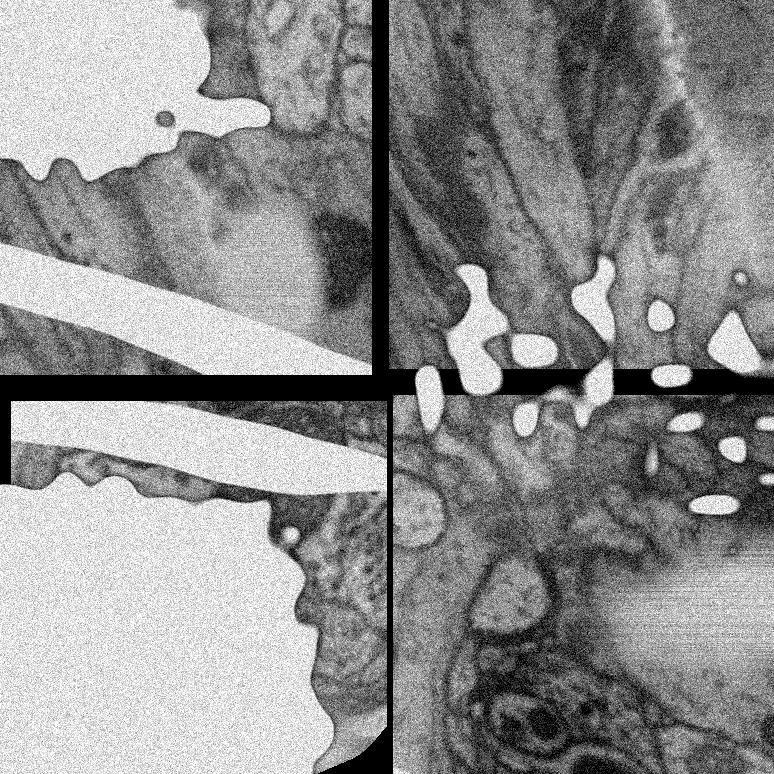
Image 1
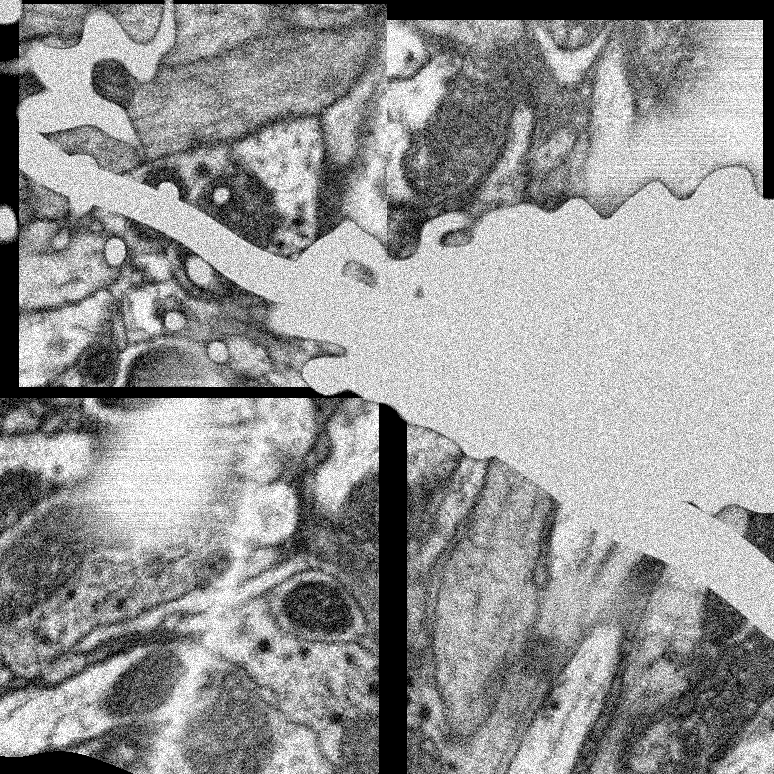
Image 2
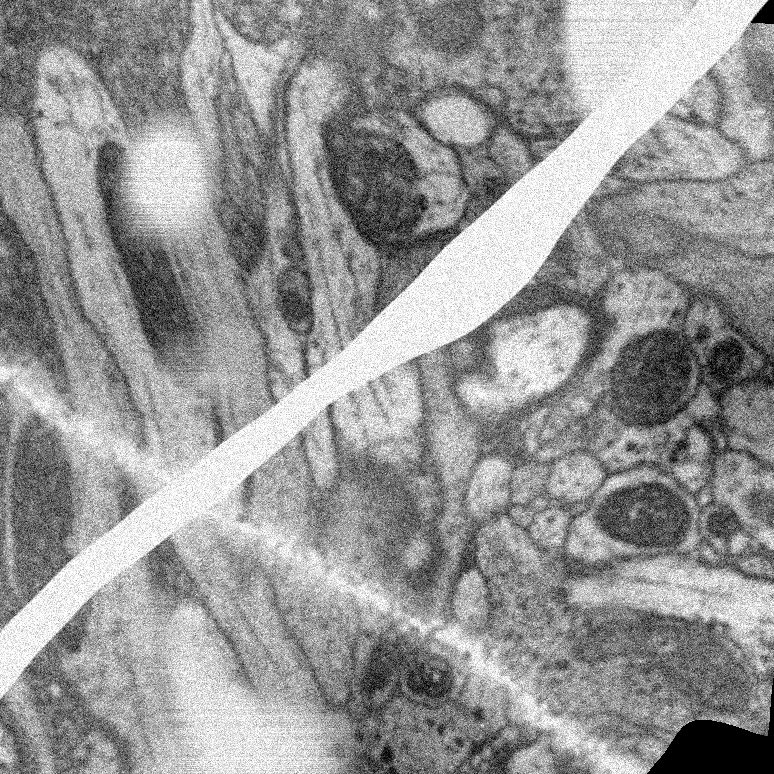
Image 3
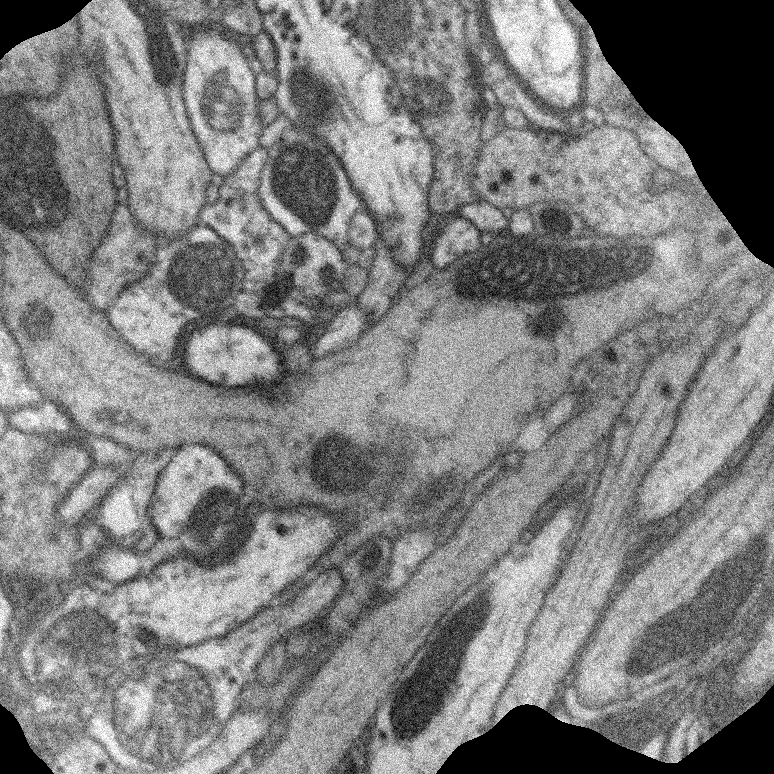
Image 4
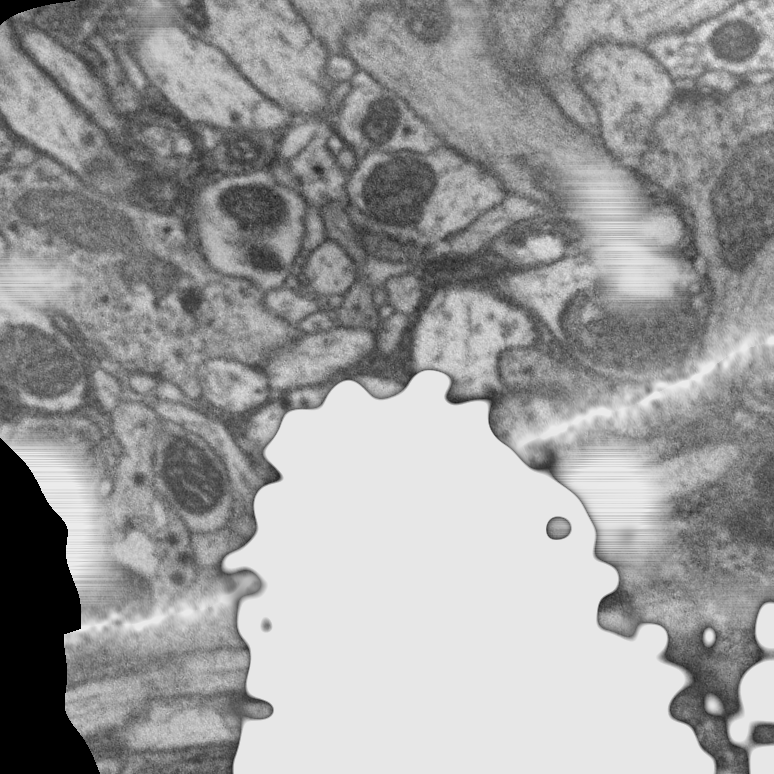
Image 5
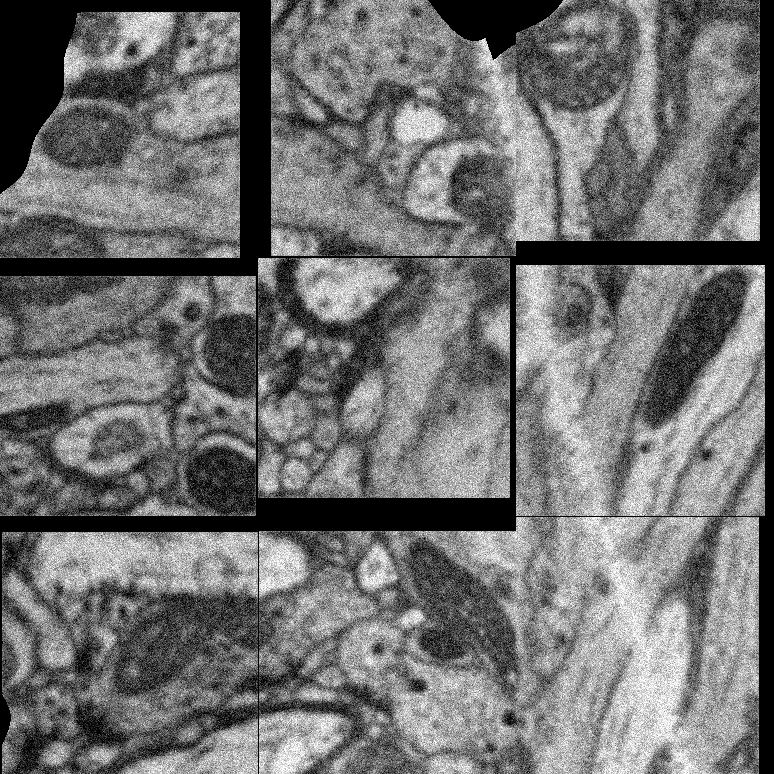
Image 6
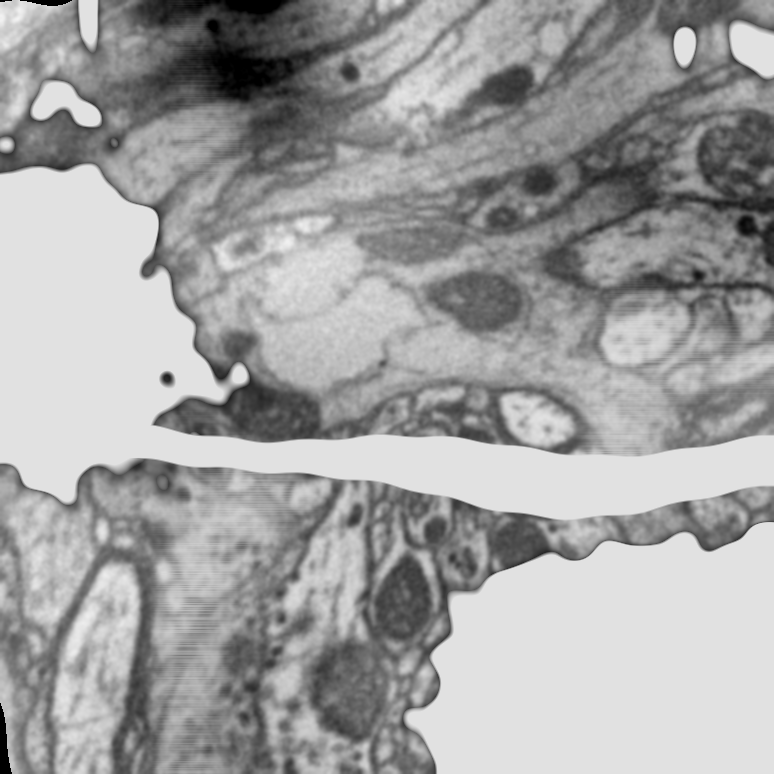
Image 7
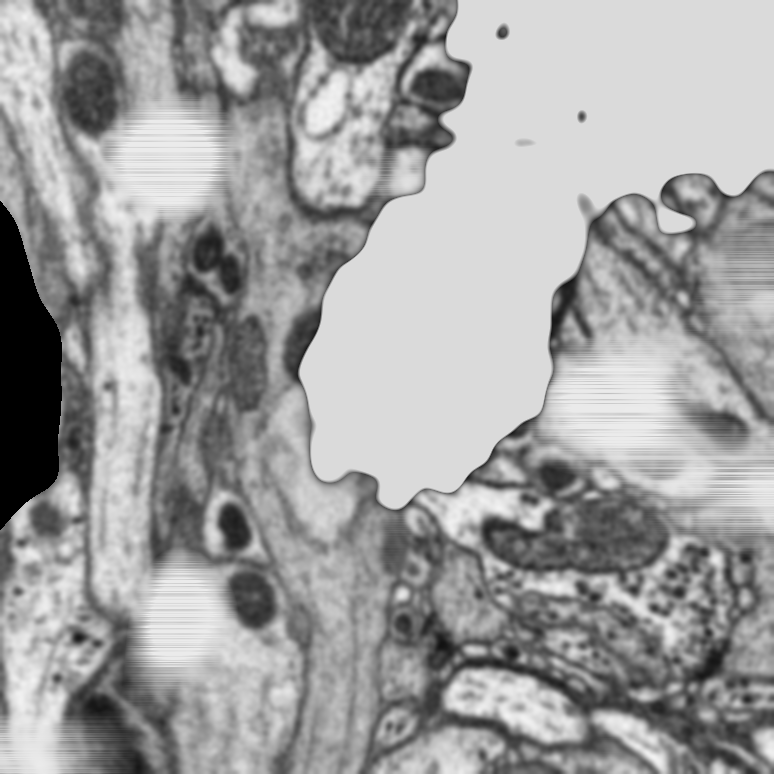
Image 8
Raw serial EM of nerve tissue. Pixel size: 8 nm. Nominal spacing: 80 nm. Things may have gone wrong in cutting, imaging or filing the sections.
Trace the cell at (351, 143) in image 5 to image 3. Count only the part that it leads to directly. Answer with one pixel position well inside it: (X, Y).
(726, 356)

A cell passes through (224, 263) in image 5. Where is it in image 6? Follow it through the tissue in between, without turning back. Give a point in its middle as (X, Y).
(231, 480)

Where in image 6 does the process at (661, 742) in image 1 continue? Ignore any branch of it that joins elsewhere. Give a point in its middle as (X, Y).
(114, 436)

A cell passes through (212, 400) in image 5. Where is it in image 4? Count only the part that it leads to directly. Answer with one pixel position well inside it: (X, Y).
(460, 236)

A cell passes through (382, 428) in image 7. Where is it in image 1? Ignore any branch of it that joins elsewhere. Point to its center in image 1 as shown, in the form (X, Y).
(460, 731)

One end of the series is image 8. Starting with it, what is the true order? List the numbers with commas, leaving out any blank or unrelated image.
8, 1, 7, 4, 6, 3, 2, 5

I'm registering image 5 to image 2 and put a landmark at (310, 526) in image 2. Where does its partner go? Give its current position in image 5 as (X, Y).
(254, 427)

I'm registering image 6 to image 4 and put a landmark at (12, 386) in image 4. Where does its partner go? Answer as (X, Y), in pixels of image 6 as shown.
(224, 109)

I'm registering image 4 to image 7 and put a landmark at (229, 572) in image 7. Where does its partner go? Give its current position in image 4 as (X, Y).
(487, 152)

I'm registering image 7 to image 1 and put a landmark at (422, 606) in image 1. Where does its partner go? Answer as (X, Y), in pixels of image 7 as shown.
(535, 350)

